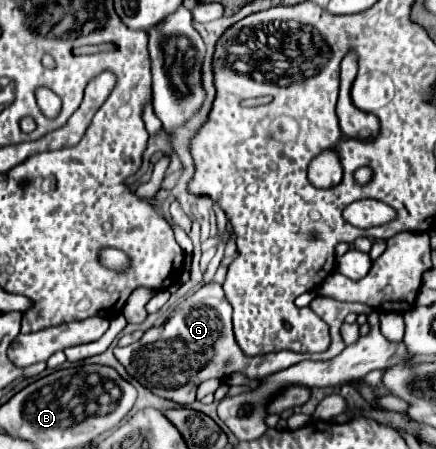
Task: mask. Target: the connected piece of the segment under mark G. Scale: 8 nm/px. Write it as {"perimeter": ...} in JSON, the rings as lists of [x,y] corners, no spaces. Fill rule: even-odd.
{"perimeter":[[[205,284],[193,296],[185,298],[175,308],[175,312],[171,314],[171,318],[165,324],[147,330],[143,334],[143,338],[133,342],[131,346],[115,348],[115,352],[119,352],[119,356],[115,356],[115,358],[125,366],[127,374],[131,378],[135,378],[141,386],[145,386],[155,396],[189,406],[195,398],[195,388],[207,378],[219,378],[219,380],[223,378],[225,380],[235,372],[243,372],[247,378],[263,380],[279,370],[285,370],[285,368],[301,362],[303,358],[309,358],[309,360],[335,358],[345,348],[345,342],[339,334],[339,328],[341,328],[345,316],[351,312],[363,312],[363,314],[371,312],[371,308],[365,304],[337,302],[333,298],[323,298],[323,296],[313,298],[313,302],[309,306],[317,312],[317,316],[321,316],[321,320],[329,326],[329,332],[333,334],[331,346],[323,354],[295,354],[295,352],[283,350],[283,352],[271,352],[271,354],[255,356],[255,358],[245,356],[233,338],[233,324],[231,324],[233,310],[231,310],[229,300],[225,298],[223,288],[219,284]]]}

